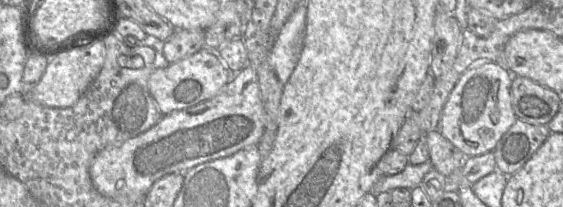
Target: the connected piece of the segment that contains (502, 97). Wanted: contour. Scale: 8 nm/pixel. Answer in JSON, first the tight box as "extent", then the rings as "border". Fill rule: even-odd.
{"extent":[437,61,517,158],"border":[[[482,61],[471,66],[452,89],[437,130],[468,158],[492,152],[517,120],[511,104],[512,79],[513,75],[502,63]],[[494,109],[499,112],[497,122],[490,118]]]}

